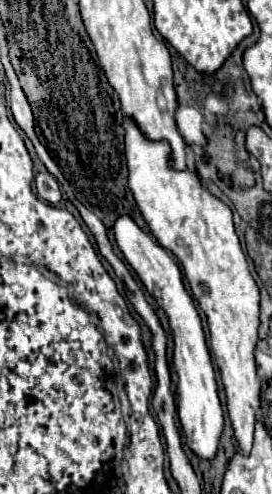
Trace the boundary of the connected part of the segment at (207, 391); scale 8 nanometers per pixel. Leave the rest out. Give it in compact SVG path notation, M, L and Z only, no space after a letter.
M120 216L114 222L112 230L126 262L134 268L134 272L146 286L148 294L160 304L160 308L166 312L170 320L170 328L174 334L174 366L178 374L178 418L186 436L186 444L200 460L212 460L218 452L224 418L216 392L214 366L204 340L202 320L198 316L194 300L188 296L184 288L180 266L150 234L142 232L130 216Z

